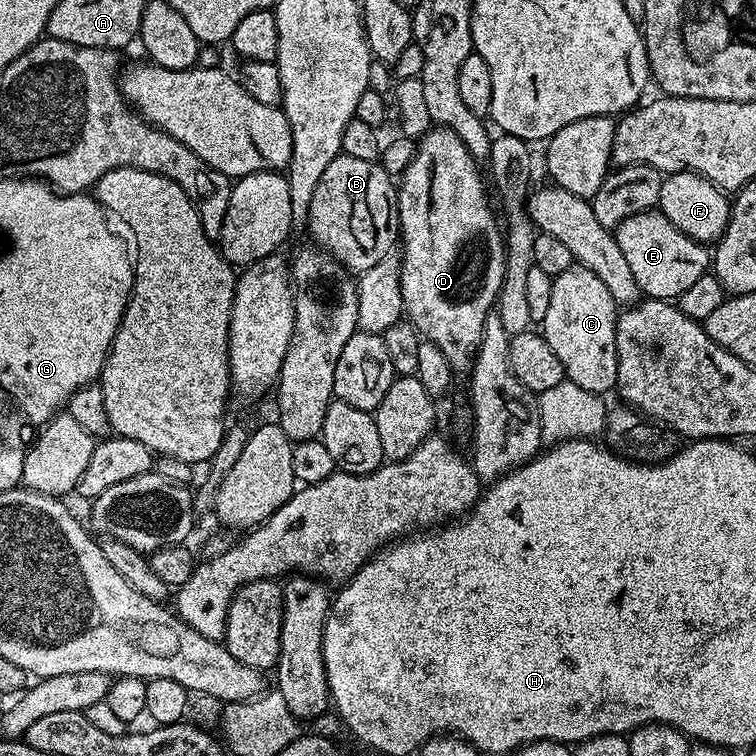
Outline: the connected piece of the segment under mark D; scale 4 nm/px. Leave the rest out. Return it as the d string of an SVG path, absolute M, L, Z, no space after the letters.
M439 126L433 127L424 136L421 136L416 146L416 153L410 162L410 166L406 166L404 175L398 180L398 195L396 205L400 211L400 235L402 248L404 244L404 261L399 261L400 285L402 286L402 298L404 299L404 310L407 319L416 331L420 333L425 340L434 342L442 354L446 354L446 362L450 362L453 373L463 374L471 373L472 364L476 361L476 351L480 349L482 342L482 334L486 326L486 318L493 315L496 299L502 290L502 282L504 281L504 241L502 239L502 228L496 225L496 220L492 217L492 212L488 209L488 200L484 197L484 184L480 181L481 165L472 157L470 150L466 150L466 146L462 142L462 138L458 138L458 134L454 134L448 128Z

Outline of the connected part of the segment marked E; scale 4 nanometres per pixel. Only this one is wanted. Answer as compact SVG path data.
M659 210L639 212L614 229L618 247L634 273L634 282L638 282L641 293L654 300L675 301L698 278L709 275L710 252L699 240L684 236Z

